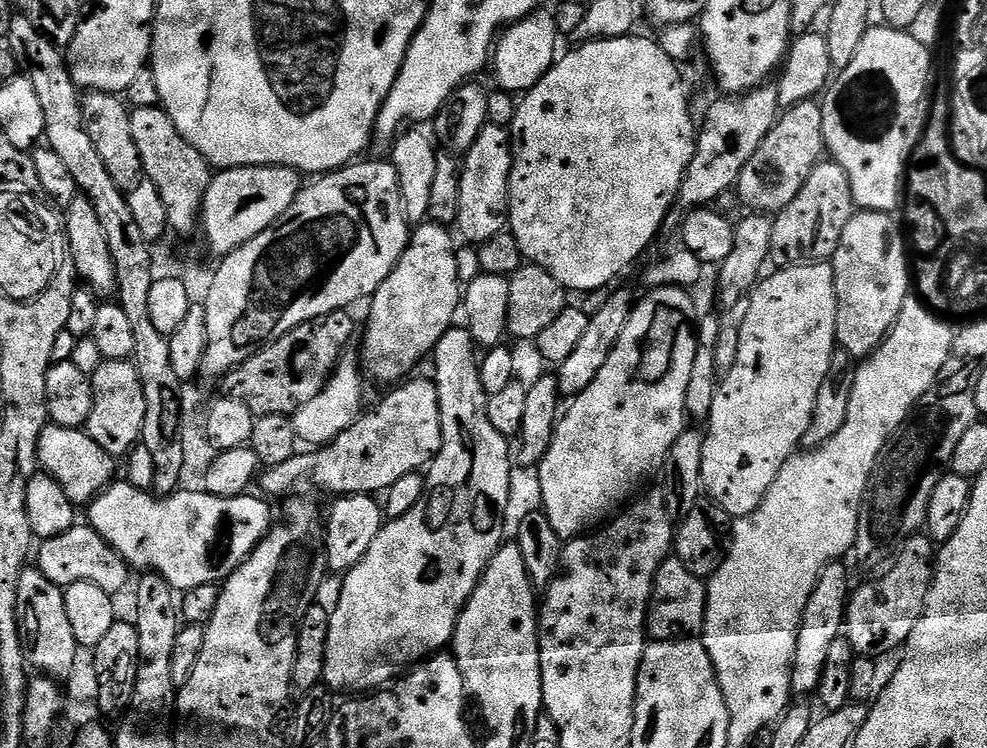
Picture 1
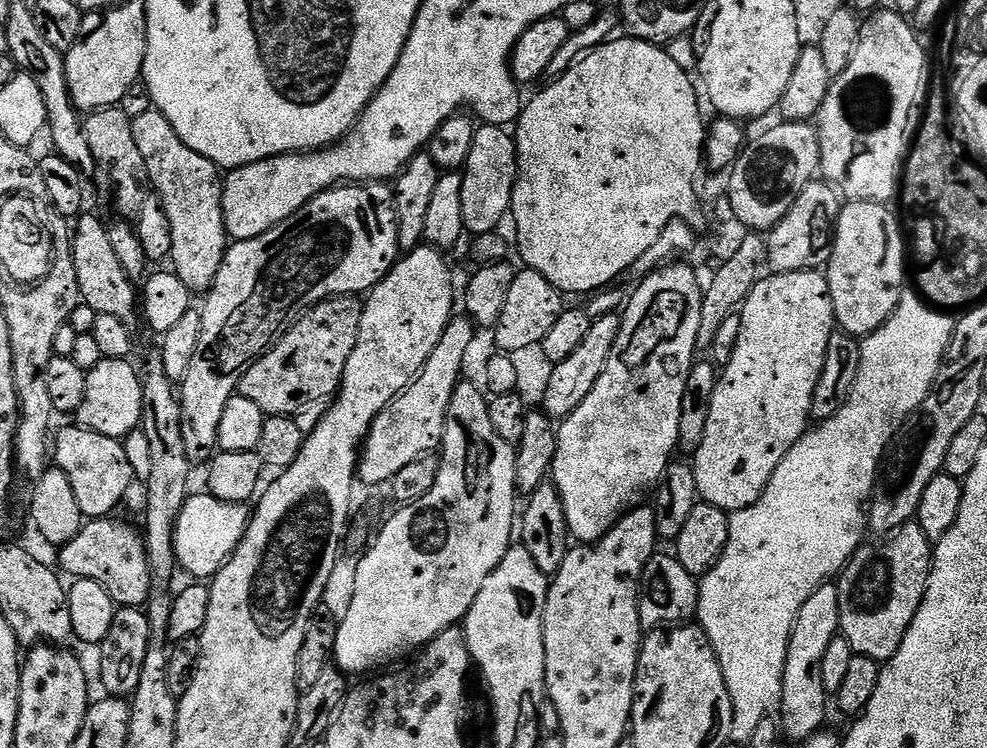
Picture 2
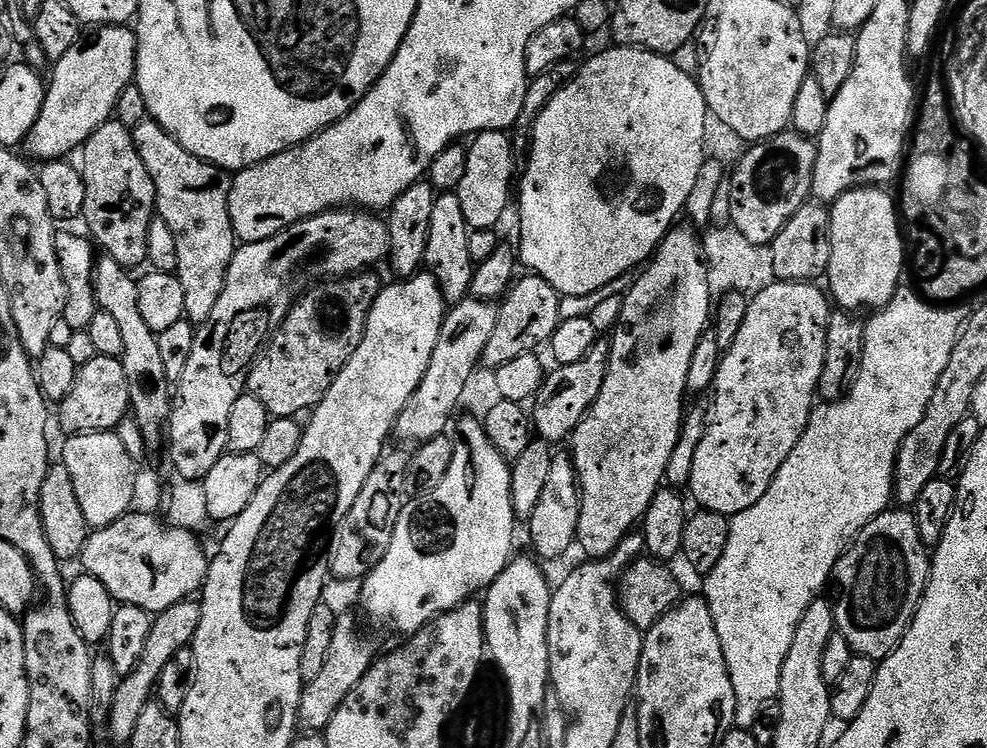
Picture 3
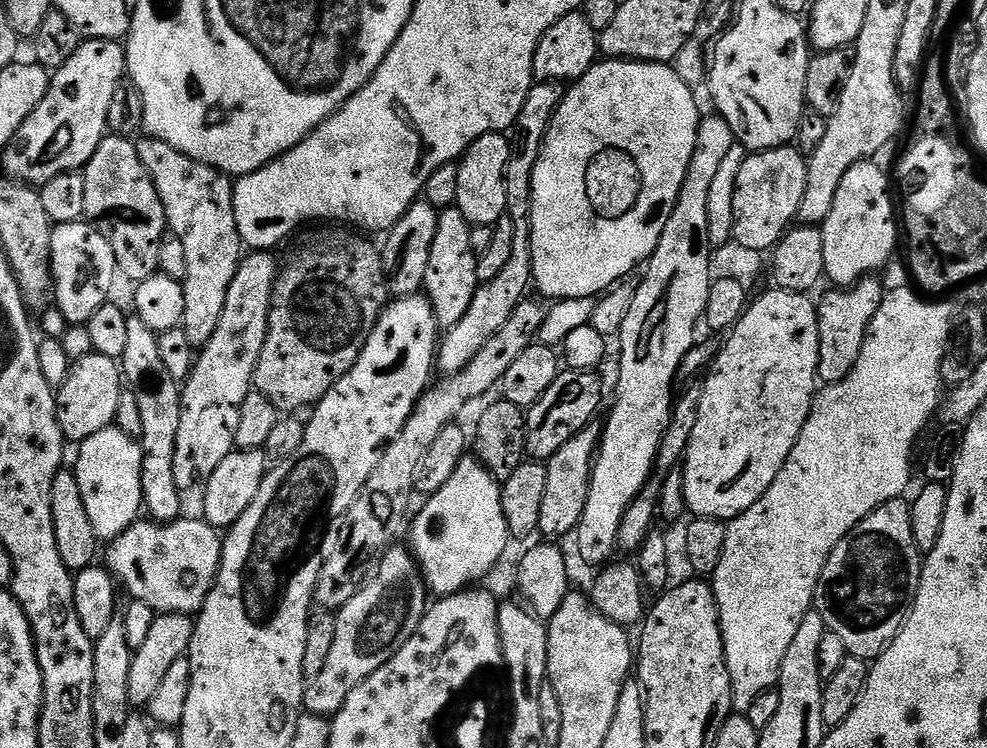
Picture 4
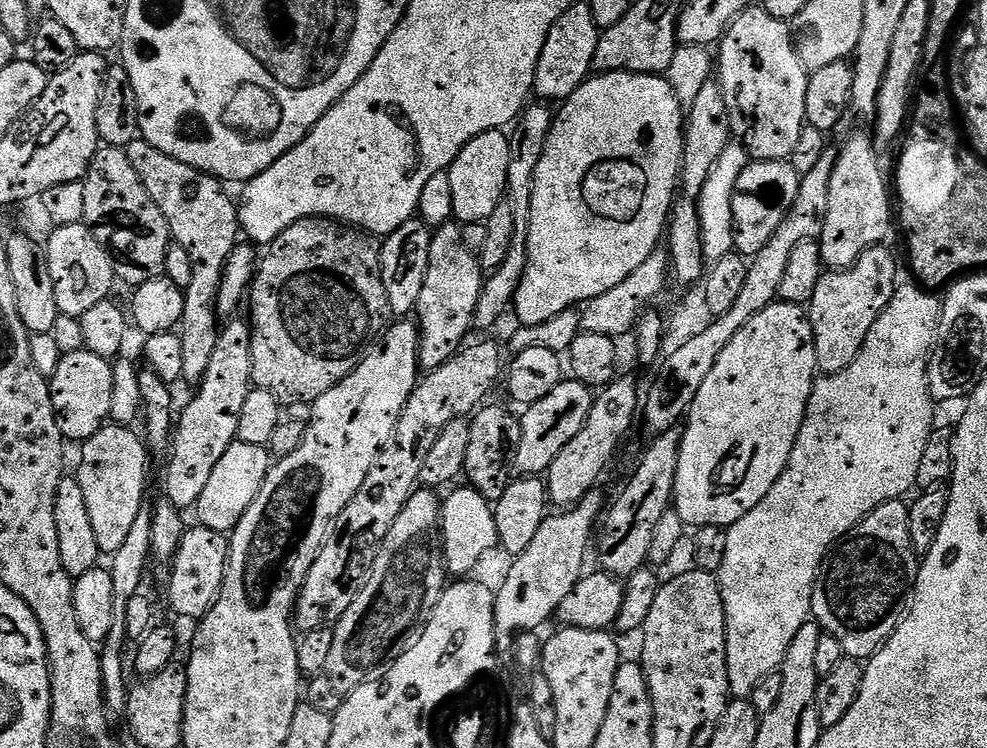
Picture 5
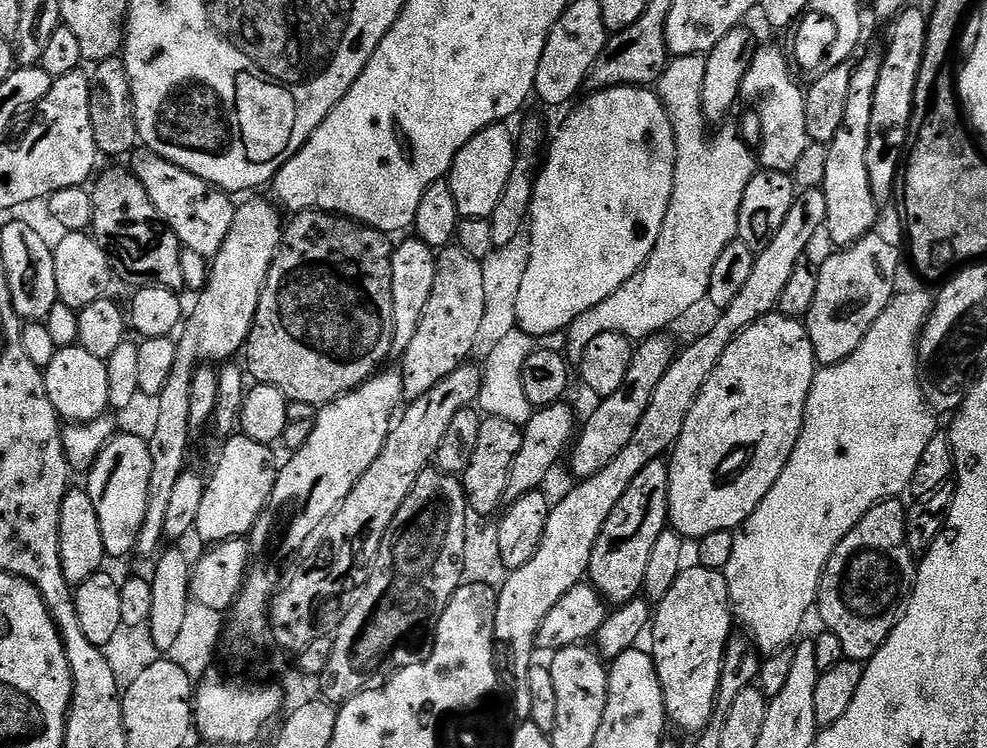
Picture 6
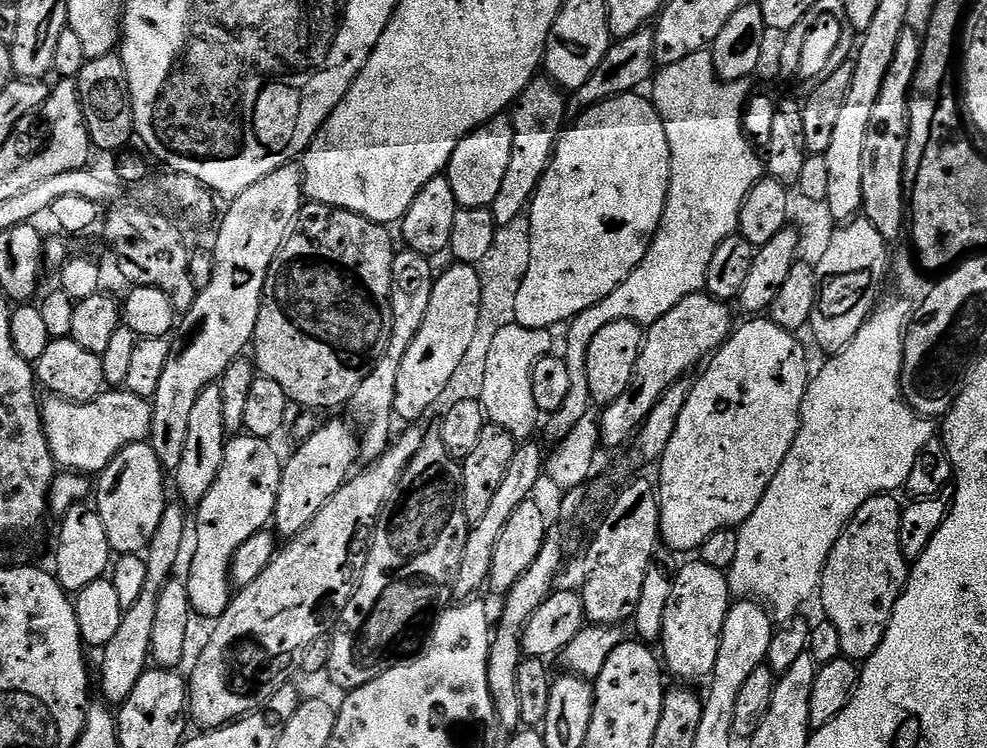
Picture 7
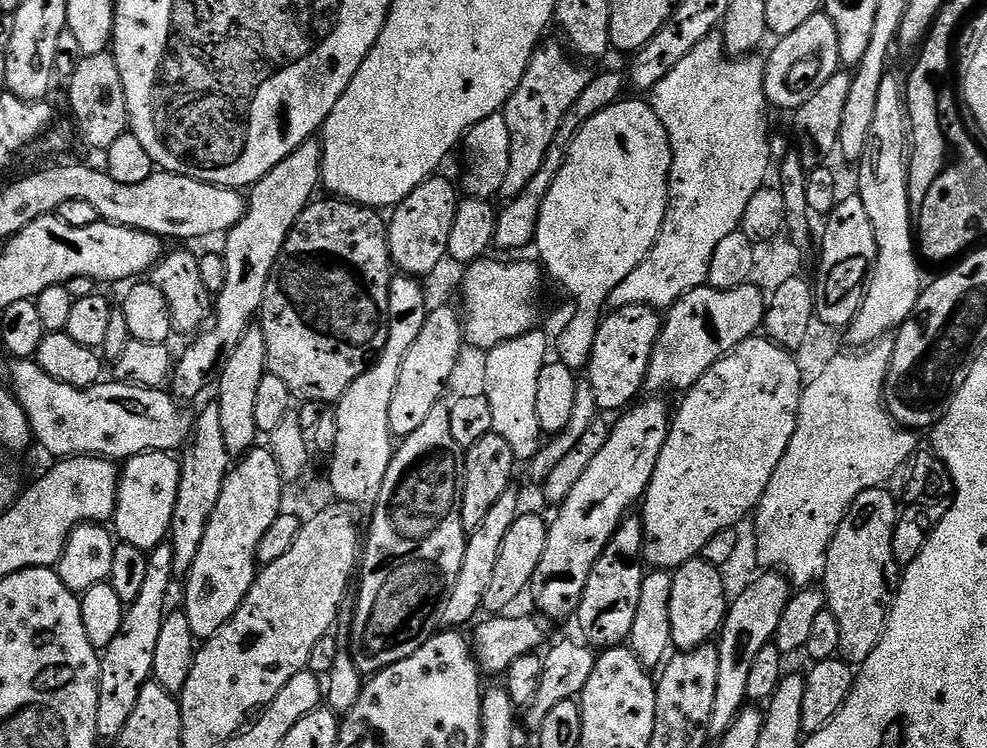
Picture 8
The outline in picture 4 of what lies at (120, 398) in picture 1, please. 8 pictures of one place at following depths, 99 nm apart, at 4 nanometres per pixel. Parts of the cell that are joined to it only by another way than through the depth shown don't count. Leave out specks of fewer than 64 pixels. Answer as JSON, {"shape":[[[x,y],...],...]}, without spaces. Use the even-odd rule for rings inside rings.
{"shape":[[[91,352],[86,358],[72,361],[70,374],[56,392],[56,417],[65,441],[79,442],[106,430],[116,423],[118,398],[126,391],[120,365],[97,352]]]}

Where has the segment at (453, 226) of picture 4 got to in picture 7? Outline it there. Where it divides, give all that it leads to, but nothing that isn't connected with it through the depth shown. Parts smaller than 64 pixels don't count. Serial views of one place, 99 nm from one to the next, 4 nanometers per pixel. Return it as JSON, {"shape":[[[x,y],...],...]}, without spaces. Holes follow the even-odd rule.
{"shape":[[[449,263],[449,268],[434,279],[434,290],[426,318],[422,318],[422,330],[414,334],[402,366],[398,366],[398,386],[394,394],[394,413],[404,422],[420,422],[433,407],[439,405],[440,396],[454,378],[454,370],[462,363],[470,342],[474,342],[474,330],[478,330],[478,318],[482,306],[482,282],[473,265]]]}

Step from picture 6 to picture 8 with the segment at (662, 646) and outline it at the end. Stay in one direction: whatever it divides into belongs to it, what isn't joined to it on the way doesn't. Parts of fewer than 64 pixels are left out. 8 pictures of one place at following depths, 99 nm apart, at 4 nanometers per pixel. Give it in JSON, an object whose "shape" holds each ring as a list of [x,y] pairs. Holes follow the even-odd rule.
{"shape":[[[702,558],[688,560],[672,572],[670,590],[670,634],[672,648],[688,652],[709,643],[724,626],[729,601],[722,586],[719,567],[707,564]]]}

